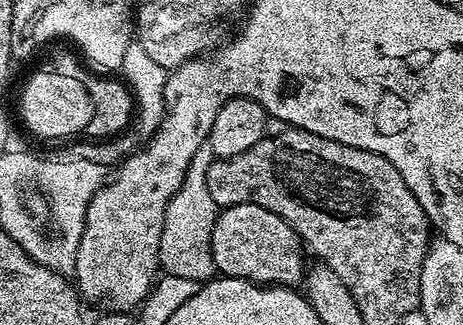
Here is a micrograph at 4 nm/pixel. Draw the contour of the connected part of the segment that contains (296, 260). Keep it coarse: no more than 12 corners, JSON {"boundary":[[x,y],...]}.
{"boundary":[[238,205],[215,219],[224,277],[264,287],[304,280],[305,249],[287,220]]}

